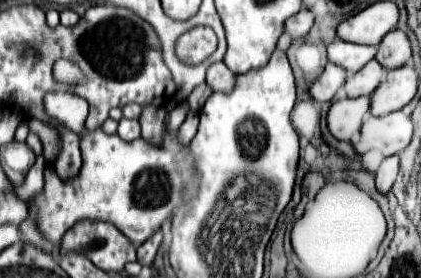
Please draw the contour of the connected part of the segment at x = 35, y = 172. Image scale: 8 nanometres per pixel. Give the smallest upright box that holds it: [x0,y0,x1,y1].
[25,156,45,200]

